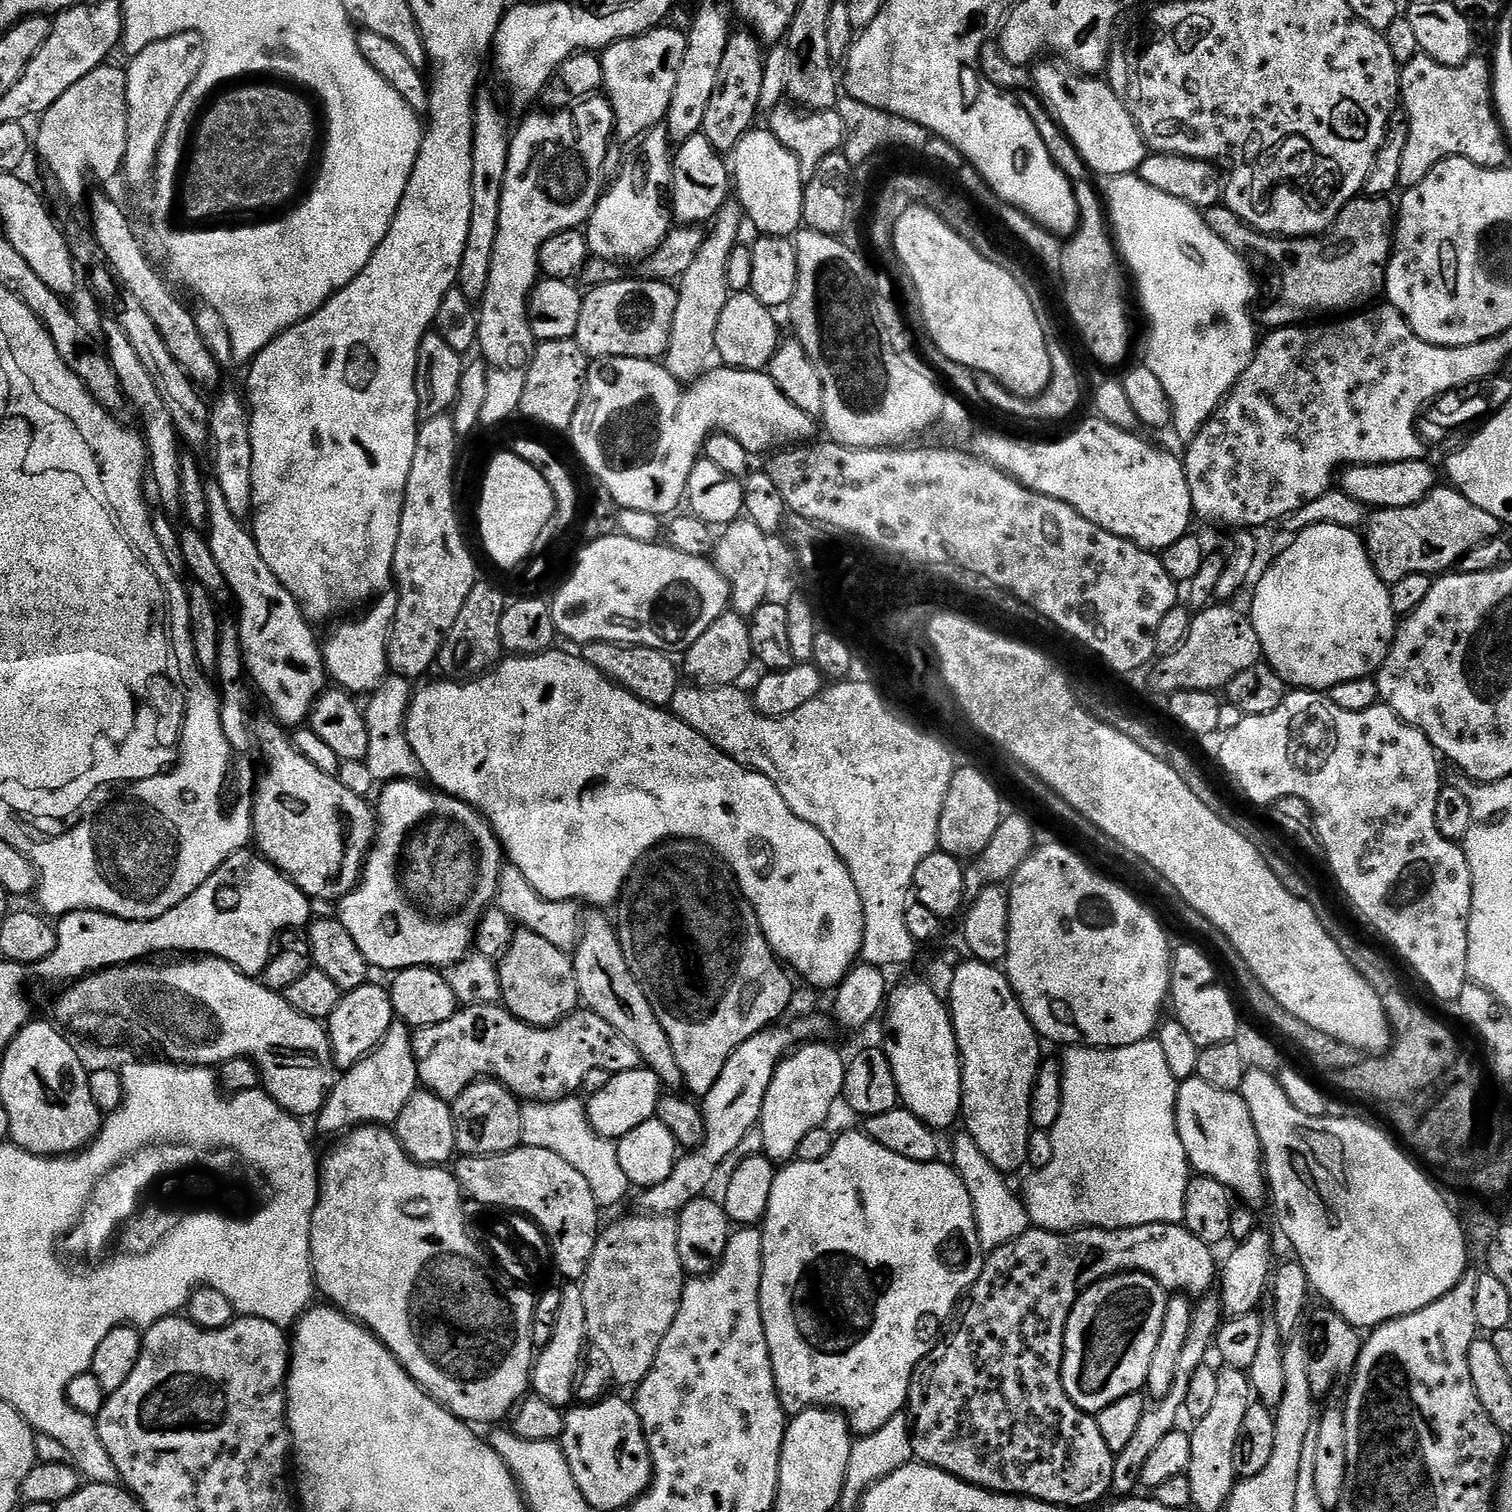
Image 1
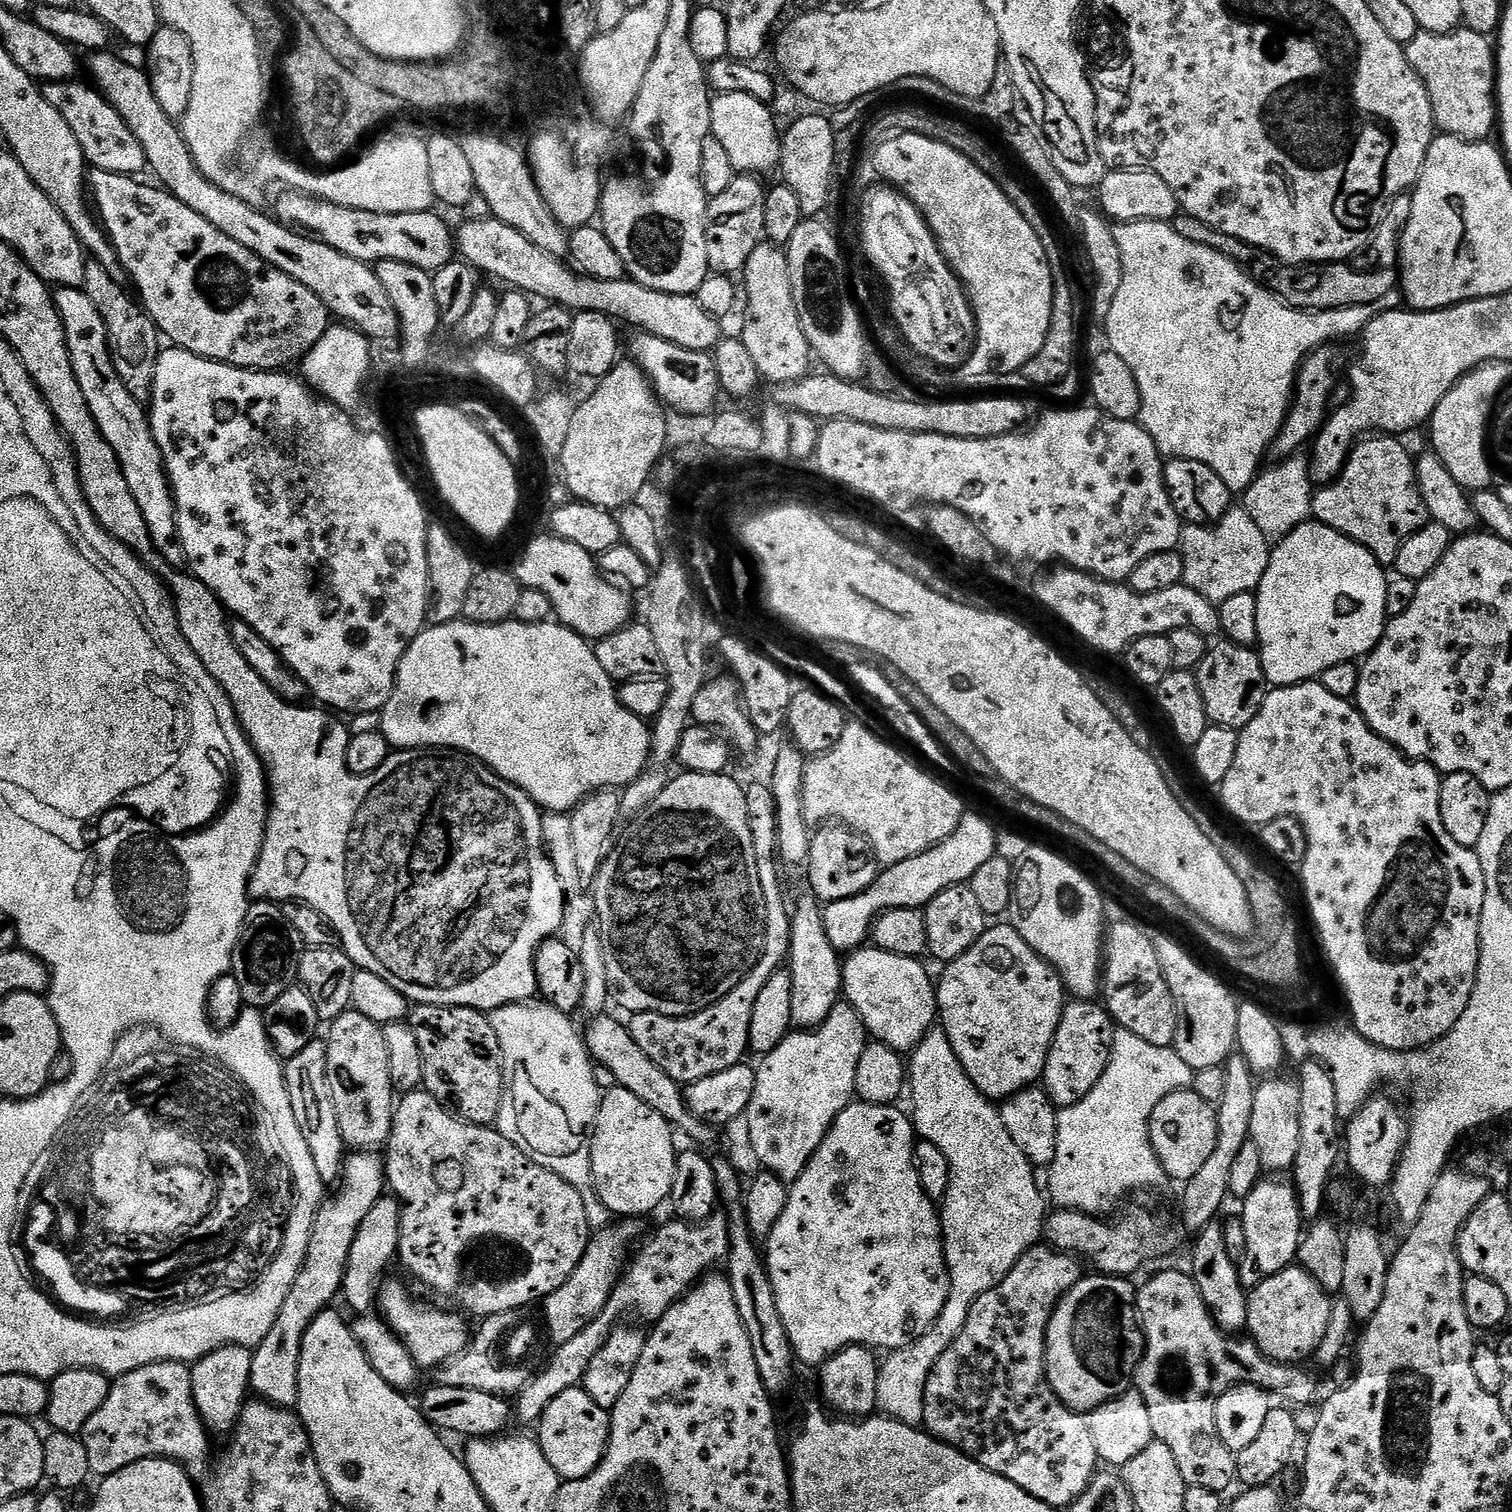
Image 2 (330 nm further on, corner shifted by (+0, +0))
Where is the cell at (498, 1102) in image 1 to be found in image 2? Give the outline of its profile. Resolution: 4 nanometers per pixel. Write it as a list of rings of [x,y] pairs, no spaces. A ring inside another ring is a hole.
[[[418,1004],[406,1021],[418,1038],[424,1067],[423,1087],[445,1108],[469,1124],[495,1125],[504,1097],[504,1066],[500,1059],[498,1034],[494,1034],[491,1019],[477,1008],[443,1008],[437,1004]]]

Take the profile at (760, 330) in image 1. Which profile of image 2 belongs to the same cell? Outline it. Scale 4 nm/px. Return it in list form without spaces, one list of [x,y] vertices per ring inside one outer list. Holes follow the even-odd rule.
[[[495,218],[487,219],[468,220],[454,232],[454,248],[459,259],[472,265],[485,277],[493,276],[506,284],[504,286],[519,289],[536,300],[544,300],[540,302],[551,302],[566,308],[573,314],[600,312],[617,322],[625,320],[630,327],[636,328],[632,330],[649,332],[666,342],[674,342],[674,346],[682,346],[682,350],[711,353],[722,338],[721,321],[702,310],[695,295],[683,296],[650,290],[631,278],[606,282],[602,278],[583,275],[575,267],[567,268],[561,257],[551,256],[546,250],[534,246],[534,242],[530,242],[526,234],[518,234],[514,226],[506,226],[506,222]]]

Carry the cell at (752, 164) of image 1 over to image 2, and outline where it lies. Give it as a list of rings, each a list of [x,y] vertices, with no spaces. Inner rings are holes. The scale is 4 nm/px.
[[[720,94],[712,102],[711,135],[722,142],[730,162],[740,174],[764,174],[777,167],[780,162],[781,133],[776,132],[776,120],[765,101],[750,94]]]

